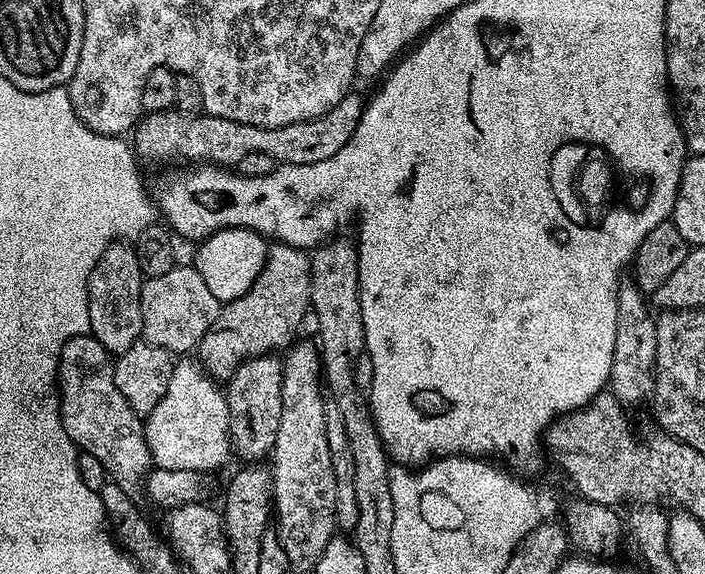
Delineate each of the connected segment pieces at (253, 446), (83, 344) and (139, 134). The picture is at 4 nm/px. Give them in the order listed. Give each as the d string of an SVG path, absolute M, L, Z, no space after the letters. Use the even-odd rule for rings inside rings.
M279 355L252 356L244 360L226 381L228 413L232 427L232 447L244 462L260 462L271 453L282 422L282 374L284 362Z
M93 335L71 336L62 346L58 391L60 393L62 426L66 430L66 434L70 434L77 449L98 458L104 464L107 475L119 488L126 490L128 496L139 497L142 492L142 481L153 467L152 455L144 441L144 420L141 413L133 410L130 402L126 402L126 398L122 398L122 390L118 390L118 386L114 382L113 357Z
M349 94L317 119L291 123L290 126L262 128L232 119L218 118L208 113L186 115L176 109L150 112L137 121L132 134L132 144L136 154L144 161L168 162L178 158L184 162L219 164L233 167L250 154L258 152L276 159L280 164L312 165L327 158L336 157L342 146L350 142L354 130L364 113L365 97Z

